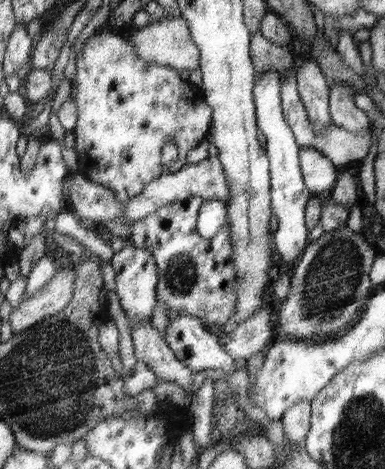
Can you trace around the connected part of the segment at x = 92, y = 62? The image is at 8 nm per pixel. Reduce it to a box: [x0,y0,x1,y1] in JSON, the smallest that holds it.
[72,24,211,203]

